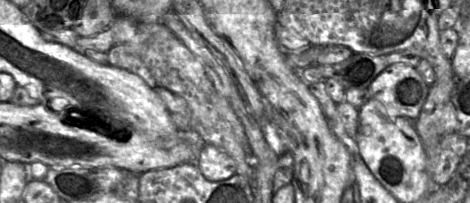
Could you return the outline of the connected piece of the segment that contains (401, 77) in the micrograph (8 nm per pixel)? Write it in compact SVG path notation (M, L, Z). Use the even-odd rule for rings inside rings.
M397 63L388 66L368 89L371 98L382 102L391 113L415 121L427 100L430 86L415 67Z

